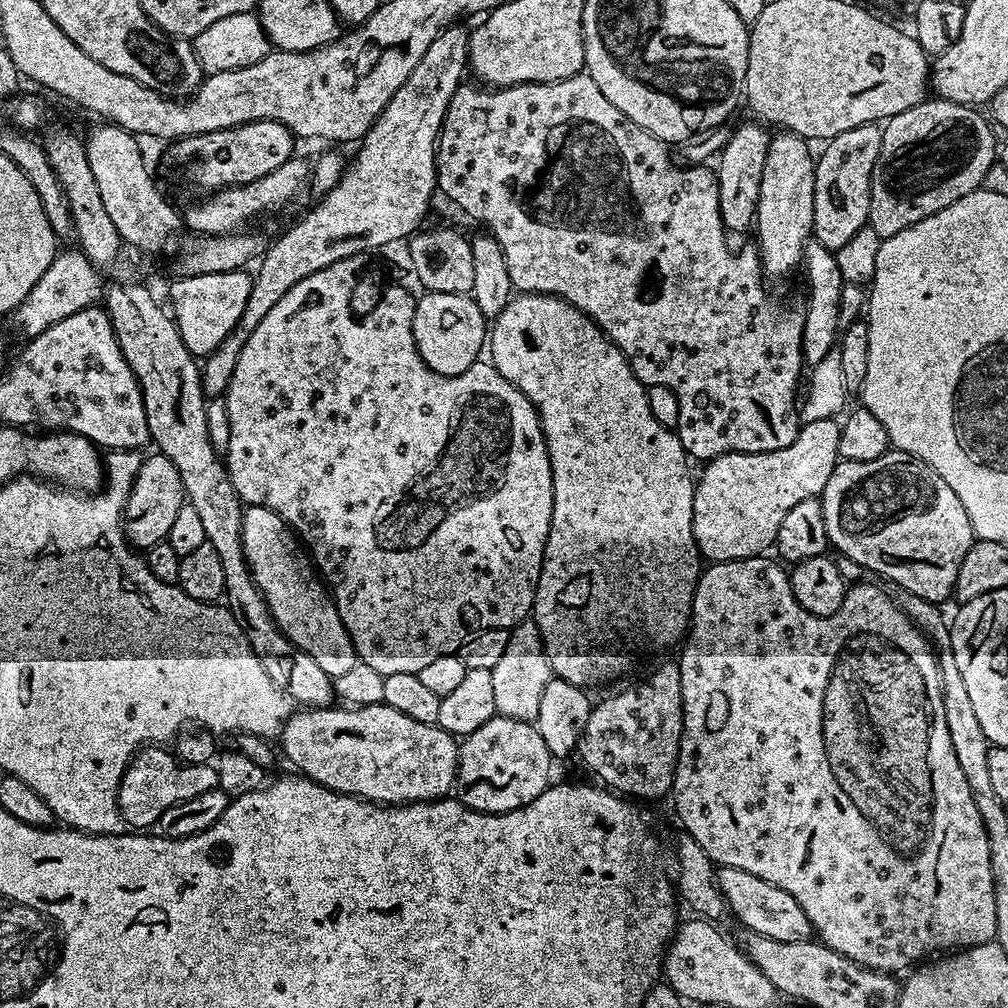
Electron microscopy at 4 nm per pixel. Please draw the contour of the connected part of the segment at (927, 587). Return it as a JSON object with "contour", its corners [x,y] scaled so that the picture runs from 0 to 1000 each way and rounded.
{"contour":[[[883,446],[875,454],[867,454],[867,458],[833,456],[829,461],[827,470],[823,470],[823,478],[819,478],[817,487],[813,489],[812,495],[815,502],[815,510],[819,514],[821,539],[830,549],[838,551],[839,554],[845,555],[849,559],[853,559],[862,568],[867,569],[867,567],[870,567],[871,570],[878,571],[881,575],[886,575],[890,584],[897,584],[902,586],[903,589],[909,589],[913,593],[922,595],[927,600],[936,600],[936,595],[947,588],[950,565],[954,562],[954,554],[958,554],[958,550],[966,538],[964,523],[962,522],[962,510],[958,510],[958,502],[954,502],[954,498],[950,498],[950,490],[946,490],[946,486],[942,486],[942,481],[935,475],[935,470],[927,467],[915,454],[904,452],[898,448]]]}

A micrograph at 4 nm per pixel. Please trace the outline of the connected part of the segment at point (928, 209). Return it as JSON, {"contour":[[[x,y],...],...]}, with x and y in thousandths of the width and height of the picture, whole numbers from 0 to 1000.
{"contour":[[[918,97],[903,109],[887,113],[876,124],[875,149],[865,174],[860,220],[860,225],[865,226],[874,238],[895,232],[895,228],[915,220],[915,216],[923,216],[923,212],[931,212],[931,208],[938,208],[938,204],[950,200],[950,196],[969,189],[975,184],[972,182],[979,177],[984,163],[986,167],[990,159],[990,138],[985,124],[977,116],[976,120],[967,109],[967,106],[956,101]]]}

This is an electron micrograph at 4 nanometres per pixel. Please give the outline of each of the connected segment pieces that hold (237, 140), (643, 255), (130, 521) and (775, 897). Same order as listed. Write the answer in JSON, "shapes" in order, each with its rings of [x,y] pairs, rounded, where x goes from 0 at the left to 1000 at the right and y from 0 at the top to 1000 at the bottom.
{"shapes":[[[[253,119],[235,127],[221,127],[215,131],[199,131],[197,135],[185,135],[182,139],[168,142],[167,159],[179,166],[179,171],[194,187],[203,187],[203,191],[217,190],[219,187],[230,187],[233,183],[252,181],[280,165],[285,159],[291,158],[290,130],[271,119]]],[[[581,73],[574,75],[566,75],[561,79],[555,79],[549,83],[511,83],[505,87],[494,87],[485,89],[480,85],[473,85],[471,82],[457,82],[452,88],[450,97],[446,97],[446,105],[440,114],[440,120],[437,126],[437,138],[433,140],[433,181],[436,189],[440,190],[440,194],[444,198],[449,198],[462,213],[468,218],[473,218],[476,222],[481,222],[483,229],[492,237],[494,244],[498,244],[498,252],[502,256],[502,268],[506,272],[506,280],[509,287],[513,291],[522,290],[539,290],[546,294],[554,294],[557,298],[563,299],[571,305],[574,310],[582,310],[584,315],[589,318],[596,327],[603,332],[603,336],[608,337],[617,347],[617,351],[625,359],[625,363],[629,367],[629,371],[634,375],[640,383],[656,381],[665,387],[669,387],[669,391],[673,395],[673,419],[669,426],[671,434],[677,438],[679,447],[683,449],[688,457],[701,458],[707,456],[710,452],[715,452],[721,448],[763,448],[764,446],[776,446],[776,442],[784,442],[784,438],[788,438],[788,435],[792,432],[796,424],[796,418],[792,408],[792,395],[790,397],[790,388],[795,388],[796,374],[800,369],[800,360],[797,353],[797,321],[799,303],[794,302],[773,302],[768,295],[762,291],[762,286],[758,283],[760,279],[760,271],[758,263],[754,257],[754,251],[749,245],[734,246],[731,250],[726,250],[726,246],[722,243],[724,237],[723,231],[720,229],[716,220],[716,212],[714,211],[714,183],[710,179],[709,170],[702,165],[683,165],[687,167],[678,167],[675,163],[667,160],[664,144],[654,139],[649,133],[645,133],[637,125],[633,125],[625,117],[621,117],[621,113],[617,113],[617,109],[613,109],[613,105],[609,105],[609,101],[605,101],[605,97],[601,97],[601,93],[597,93],[597,89],[593,89],[593,81],[589,81],[589,77],[585,77]]],[[[158,450],[144,451],[139,457],[139,465],[131,479],[127,497],[123,503],[123,528],[127,539],[136,546],[146,546],[166,537],[169,522],[177,514],[177,506],[185,499],[181,473],[169,454]]],[[[728,859],[711,860],[710,877],[718,888],[719,898],[739,917],[737,920],[741,924],[768,931],[768,935],[800,935],[807,932],[806,916],[804,911],[800,911],[800,903],[796,903],[796,899],[792,899],[780,883],[764,875],[756,875],[756,871],[748,871],[748,867],[740,867],[740,863],[732,863]]]]}

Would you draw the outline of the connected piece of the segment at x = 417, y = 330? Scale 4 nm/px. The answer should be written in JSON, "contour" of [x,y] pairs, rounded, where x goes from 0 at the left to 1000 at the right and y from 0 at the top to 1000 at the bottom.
{"contour":[[[422,289],[413,300],[409,330],[413,346],[418,355],[431,367],[439,373],[453,373],[466,367],[468,361],[477,356],[476,348],[482,345],[482,318],[478,308],[474,308],[474,300],[470,300],[464,292],[442,292],[441,290]]]}

